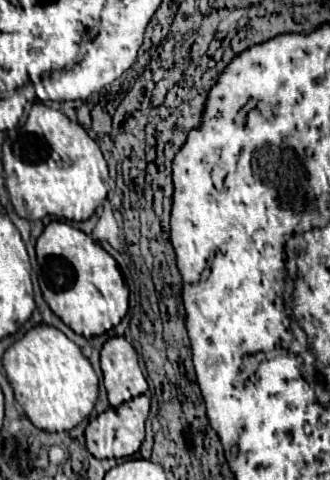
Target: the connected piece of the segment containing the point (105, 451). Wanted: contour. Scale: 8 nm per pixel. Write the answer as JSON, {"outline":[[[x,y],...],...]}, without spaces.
{"outline":[[[138,395],[138,399],[130,399],[130,403],[122,403],[116,409],[110,407],[92,419],[84,431],[86,447],[96,459],[122,459],[134,455],[144,441],[144,423],[150,411],[150,399],[146,395]]]}

